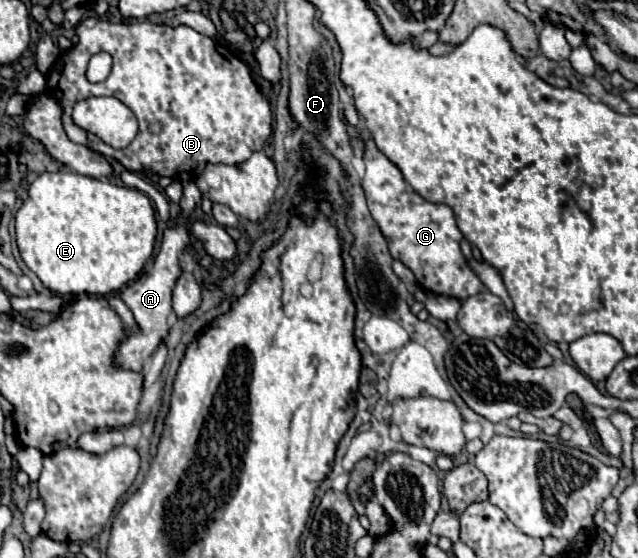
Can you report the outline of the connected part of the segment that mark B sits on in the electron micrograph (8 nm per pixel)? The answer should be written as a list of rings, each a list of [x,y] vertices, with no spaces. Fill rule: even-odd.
[[[97,18],[83,20],[77,26],[77,36],[79,44],[61,54],[47,72],[47,92],[63,106],[63,126],[69,140],[115,158],[131,172],[151,168],[159,176],[193,182],[205,164],[239,164],[251,152],[261,150],[271,136],[271,104],[255,86],[249,68],[217,40],[189,26],[113,24]],[[97,52],[111,54],[113,70],[105,82],[91,84],[85,78],[85,68]],[[91,96],[113,96],[137,116],[139,134],[125,150],[115,150],[73,124],[73,106]]]

